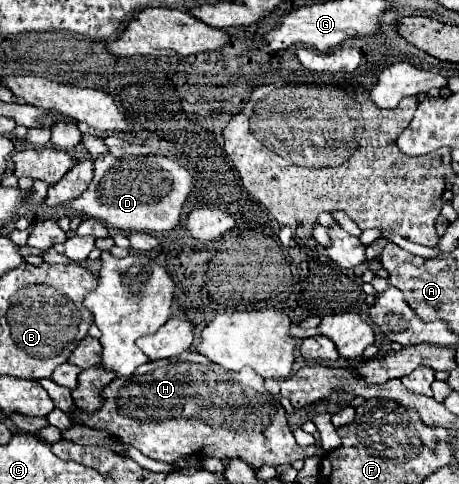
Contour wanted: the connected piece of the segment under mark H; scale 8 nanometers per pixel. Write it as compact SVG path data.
M182 352L172 360L156 360L138 366L132 376L114 378L104 392L100 392L104 404L96 412L84 412L72 406L72 422L88 428L100 428L120 436L120 440L138 448L144 456L176 464L178 458L196 454L200 458L242 458L248 466L260 468L262 464L280 466L292 464L296 460L306 460L308 456L322 458L326 452L320 446L302 448L296 444L292 430L286 422L286 410L280 402L268 394L264 380L248 368L240 372L228 372L208 360L198 352Z

